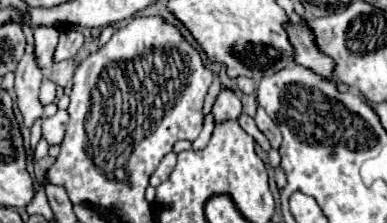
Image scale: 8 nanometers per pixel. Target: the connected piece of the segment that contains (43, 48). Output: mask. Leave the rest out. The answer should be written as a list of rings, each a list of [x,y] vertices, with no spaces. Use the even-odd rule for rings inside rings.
[[[38,25],[34,29],[34,39],[36,39],[36,47],[34,47],[34,55],[36,61],[42,69],[52,65],[52,57],[56,51],[56,41],[58,41],[60,29],[54,25]]]

